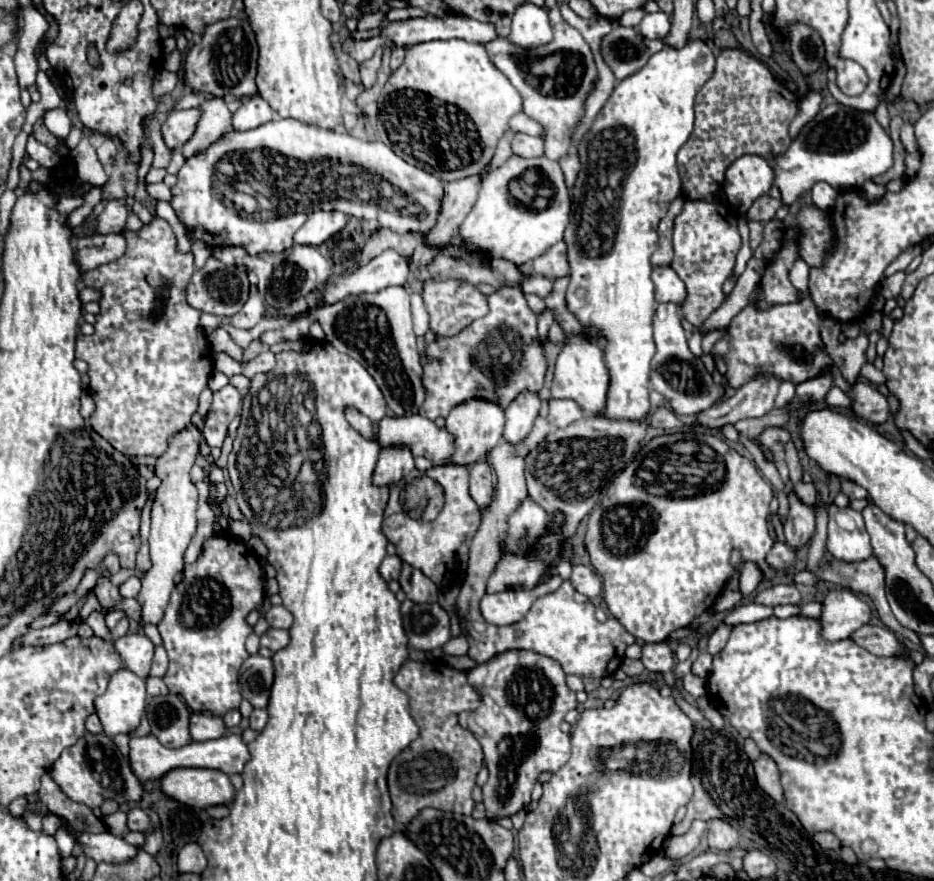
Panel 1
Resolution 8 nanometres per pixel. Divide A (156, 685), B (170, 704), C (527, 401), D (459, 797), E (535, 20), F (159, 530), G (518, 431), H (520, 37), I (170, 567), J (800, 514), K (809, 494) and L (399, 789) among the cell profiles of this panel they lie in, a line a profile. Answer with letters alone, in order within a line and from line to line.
A
B
C G
D L
E H
F I
J
K

